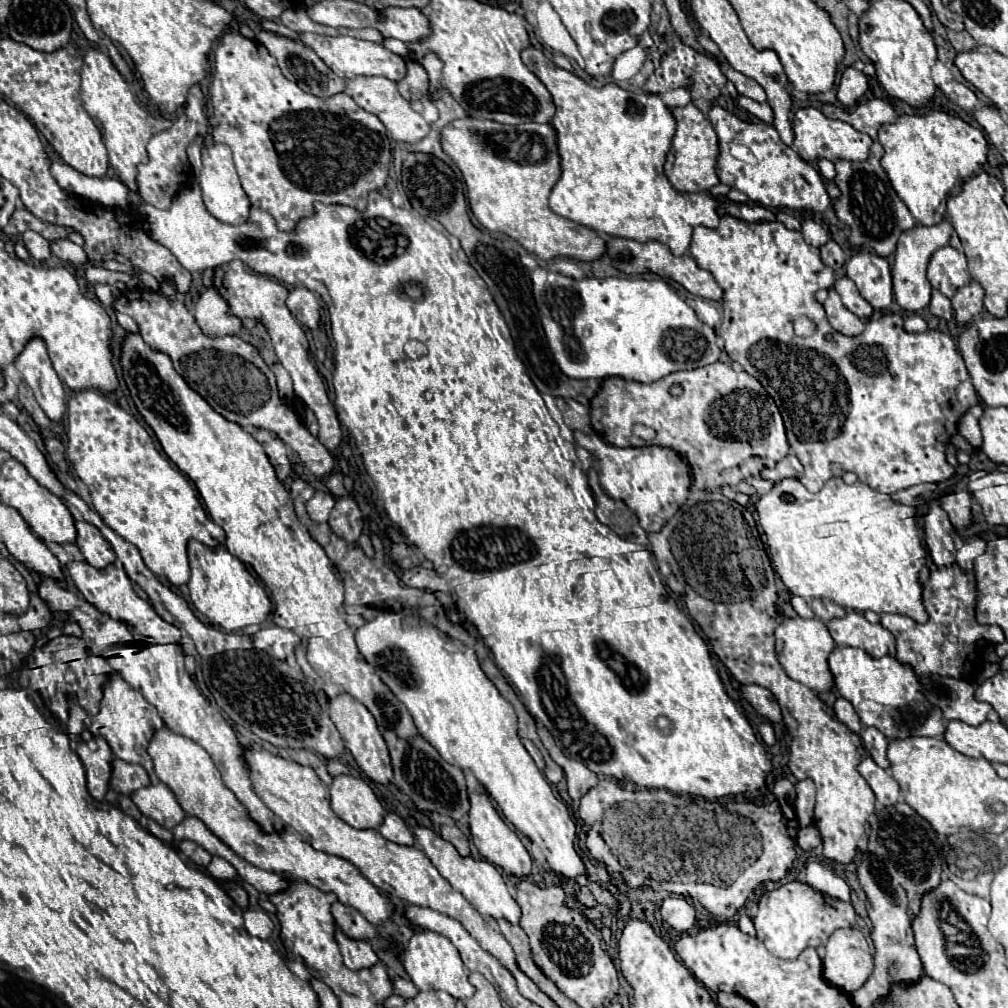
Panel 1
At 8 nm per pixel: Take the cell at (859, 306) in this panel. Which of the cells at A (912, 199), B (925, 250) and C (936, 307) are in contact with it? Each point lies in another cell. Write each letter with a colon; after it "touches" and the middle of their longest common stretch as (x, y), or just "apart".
A: apart
B: apart
C: apart

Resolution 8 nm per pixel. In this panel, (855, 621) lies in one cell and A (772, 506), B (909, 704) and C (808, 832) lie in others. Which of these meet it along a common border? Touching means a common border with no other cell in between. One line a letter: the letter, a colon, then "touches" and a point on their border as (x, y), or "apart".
A: touches (855, 610)
B: touches (865, 650)
C: apart

